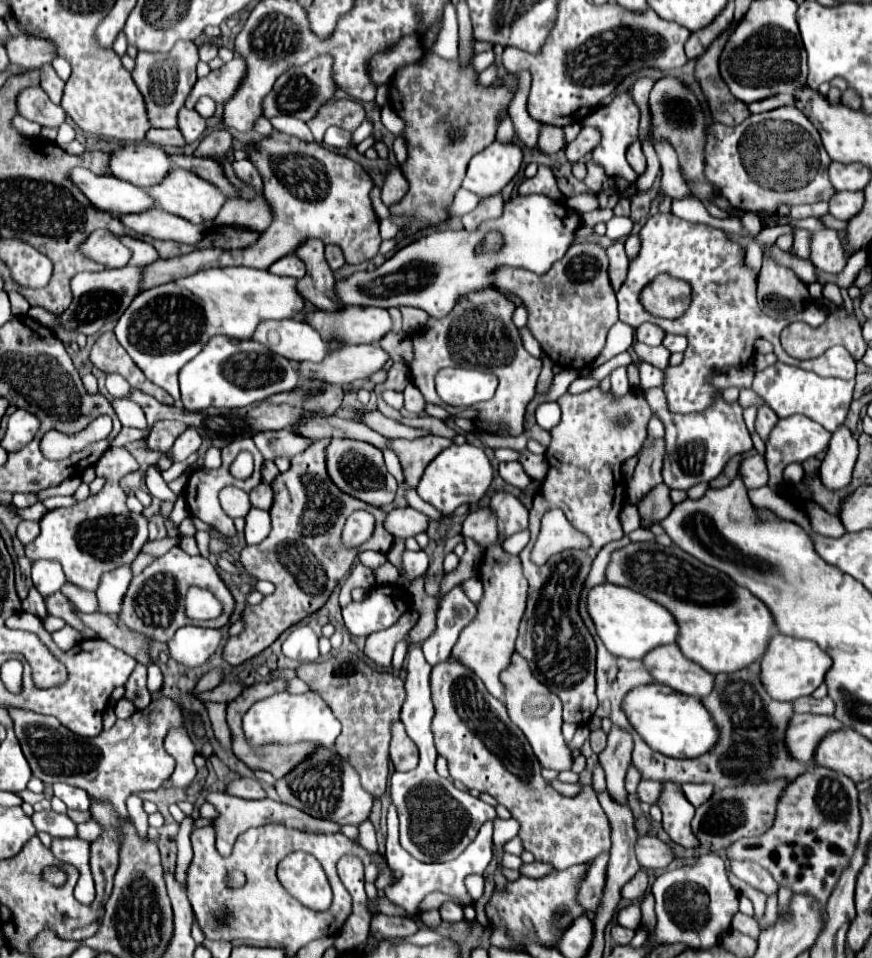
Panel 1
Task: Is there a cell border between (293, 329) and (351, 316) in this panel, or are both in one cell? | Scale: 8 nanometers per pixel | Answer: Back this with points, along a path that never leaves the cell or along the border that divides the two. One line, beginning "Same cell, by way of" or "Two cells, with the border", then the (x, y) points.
Two cells, with the border (306, 320), (308, 323), (311, 323), (315, 328), (317, 328), (319, 332), (321, 332), (324, 341), (327, 341), (328, 343)

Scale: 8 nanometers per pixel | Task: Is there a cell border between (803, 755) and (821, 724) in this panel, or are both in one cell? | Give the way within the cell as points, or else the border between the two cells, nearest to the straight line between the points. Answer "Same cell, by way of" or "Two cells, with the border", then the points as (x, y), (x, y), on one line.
Same cell, by way of (810, 739)

